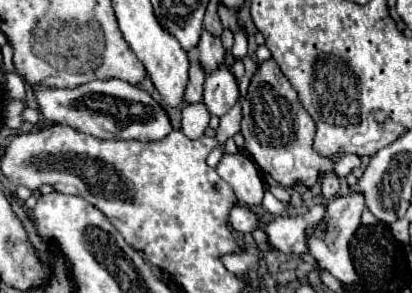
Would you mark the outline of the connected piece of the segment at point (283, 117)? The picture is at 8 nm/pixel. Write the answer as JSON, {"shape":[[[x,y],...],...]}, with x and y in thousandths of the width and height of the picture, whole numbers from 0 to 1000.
{"shape":[[[658,198],[633,212],[604,314],[600,314],[600,369],[590,375],[585,457],[595,471],[595,512],[624,553],[624,567],[658,594],[682,635],[711,635],[711,621],[731,614],[740,635],[760,635],[769,621],[774,587],[813,580],[823,608],[837,608],[847,587],[876,567],[876,539],[862,526],[828,526],[818,539],[784,539],[760,512],[760,464],[765,464],[765,416],[750,403],[740,369],[731,362],[721,314],[711,307],[706,280],[677,239],[672,212]]]}

